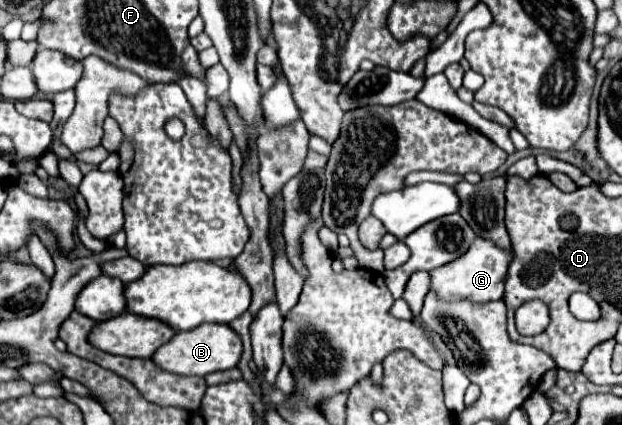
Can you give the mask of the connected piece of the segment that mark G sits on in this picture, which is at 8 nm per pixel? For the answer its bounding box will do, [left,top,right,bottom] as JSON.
[429,239,513,303]

